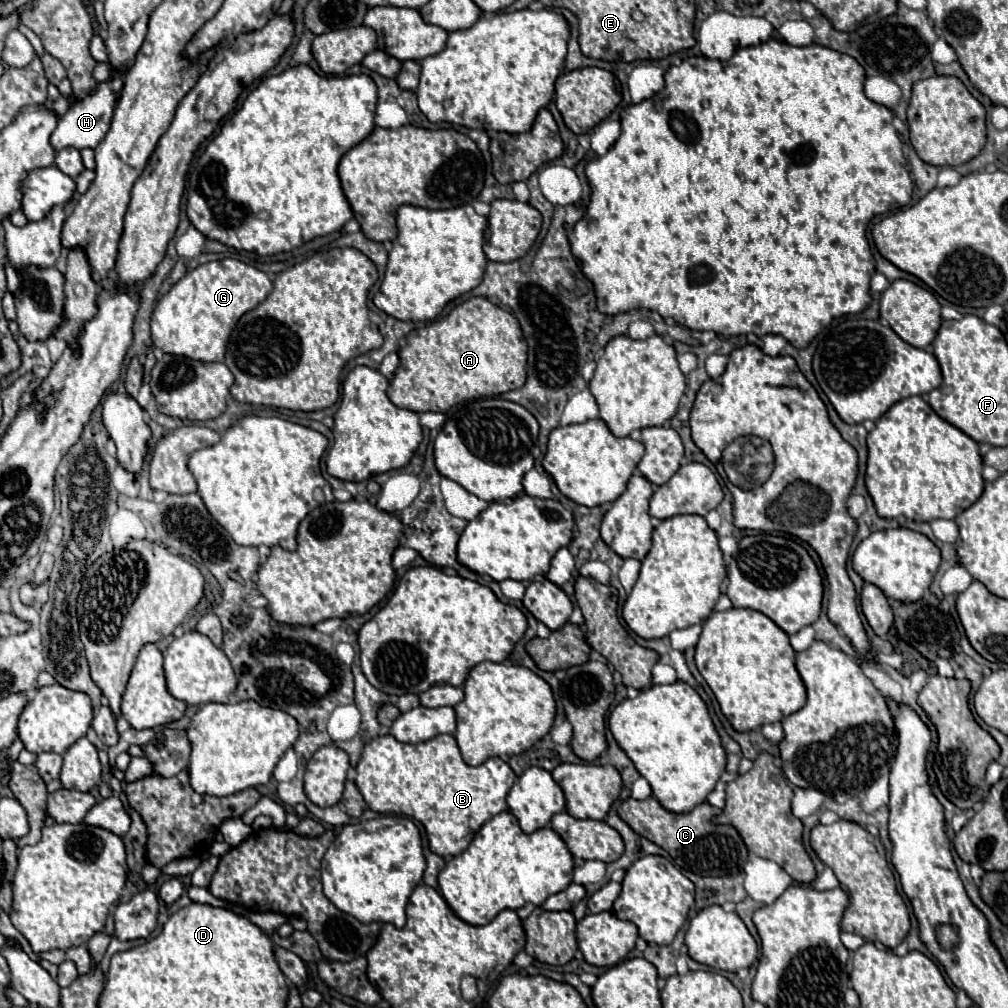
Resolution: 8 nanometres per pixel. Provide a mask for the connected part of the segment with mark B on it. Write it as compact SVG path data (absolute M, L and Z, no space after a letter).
M392 735L374 737L370 743L364 745L356 771L356 787L360 789L366 805L376 813L404 815L420 821L426 829L430 851L444 859L462 853L486 821L508 809L506 795L516 781L516 775L510 769L510 765L498 757L492 757L478 767L466 765L460 757L458 745L452 735L436 735L430 741L416 745L400 743Z

